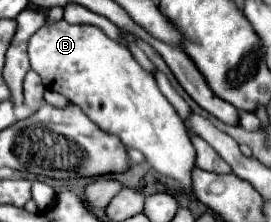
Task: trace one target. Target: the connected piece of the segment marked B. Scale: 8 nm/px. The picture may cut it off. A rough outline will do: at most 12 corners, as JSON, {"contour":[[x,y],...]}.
{"contour":[[46,20],[32,70],[192,192],[186,124],[128,48]]}

